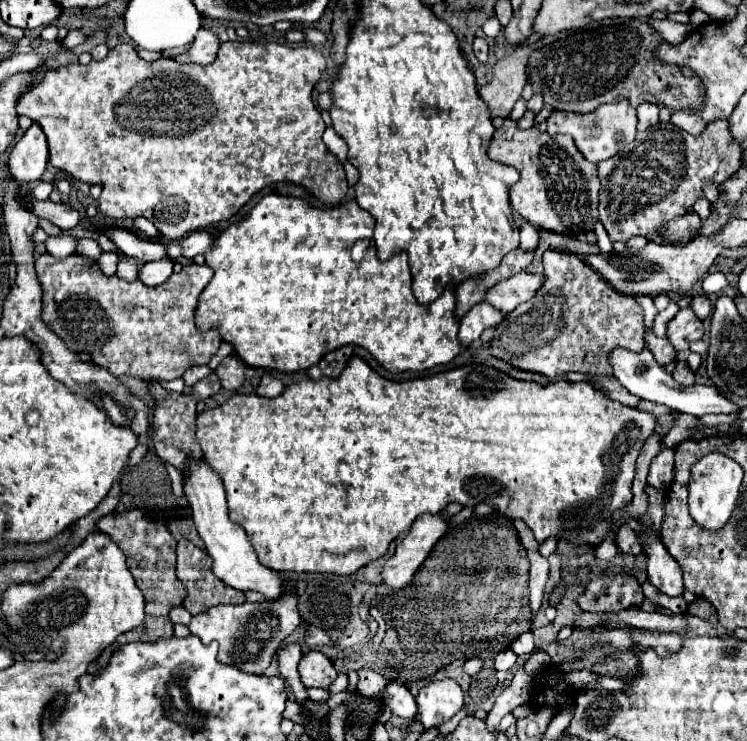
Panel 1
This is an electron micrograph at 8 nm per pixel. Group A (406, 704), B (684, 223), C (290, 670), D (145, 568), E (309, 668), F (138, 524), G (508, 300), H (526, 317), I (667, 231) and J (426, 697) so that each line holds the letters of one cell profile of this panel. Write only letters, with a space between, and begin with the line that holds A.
A
B I
C
D F
E
G
H
J

